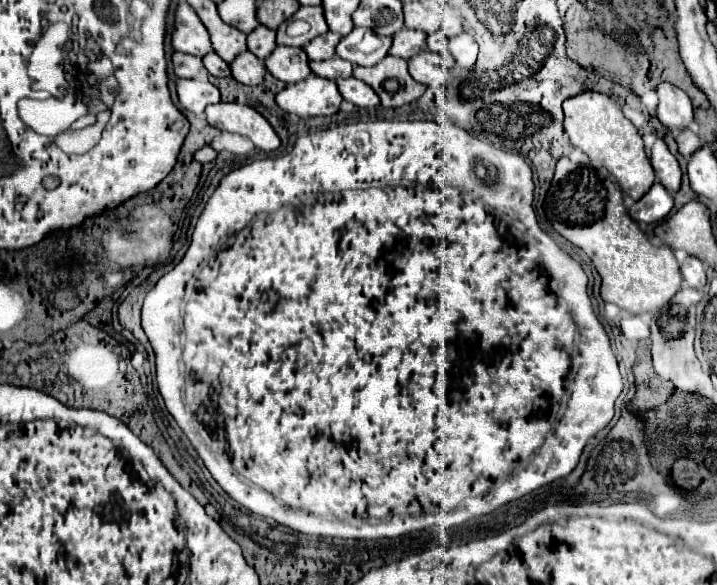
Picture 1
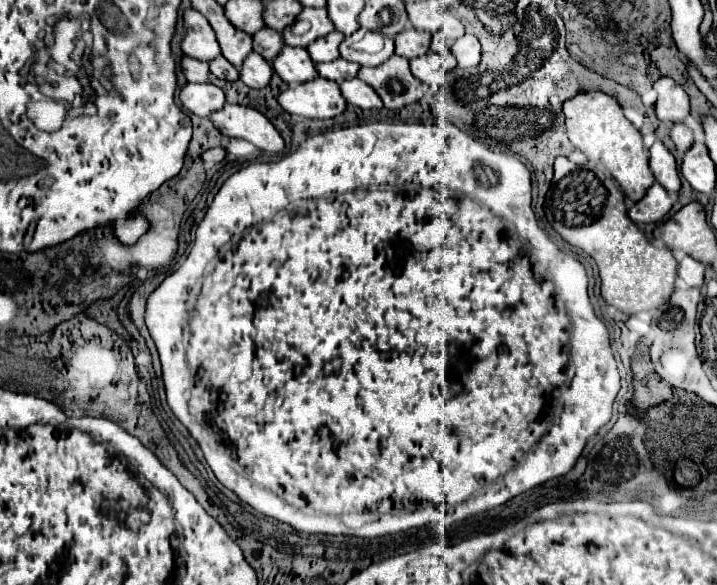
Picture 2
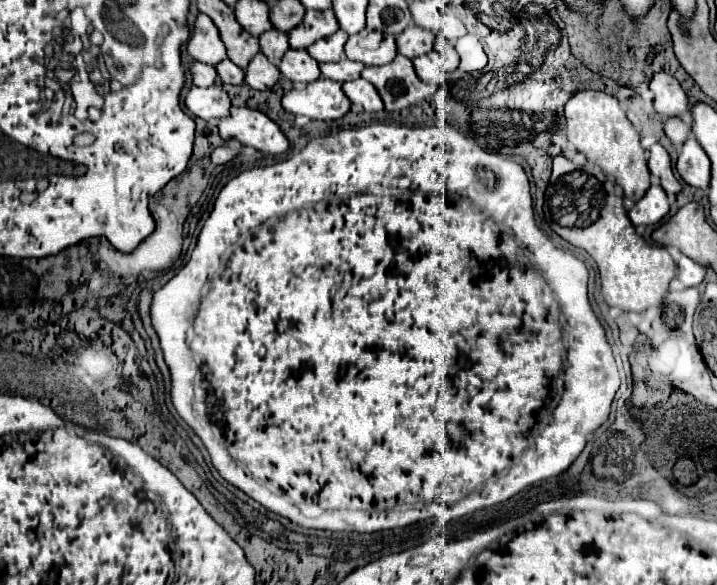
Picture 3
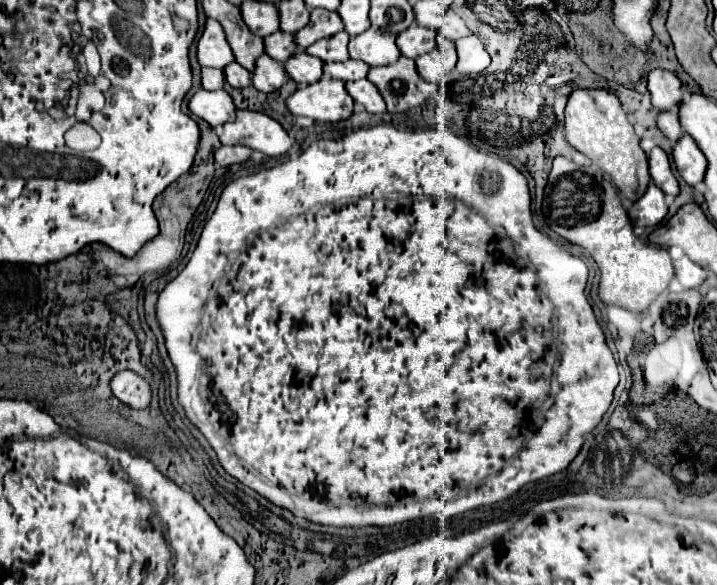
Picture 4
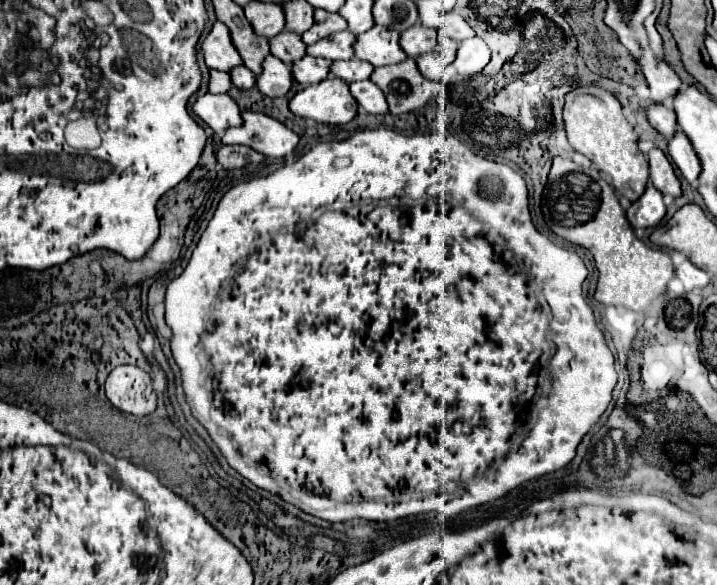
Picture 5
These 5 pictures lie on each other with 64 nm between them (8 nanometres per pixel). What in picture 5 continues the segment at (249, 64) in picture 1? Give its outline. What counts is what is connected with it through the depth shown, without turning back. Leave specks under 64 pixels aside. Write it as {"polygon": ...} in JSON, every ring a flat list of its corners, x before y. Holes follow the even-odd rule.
{"polygon":[[266,56,262,62,262,74,256,76,256,88,270,98,278,98,284,96,290,90,290,86,292,86,290,68,276,56]]}

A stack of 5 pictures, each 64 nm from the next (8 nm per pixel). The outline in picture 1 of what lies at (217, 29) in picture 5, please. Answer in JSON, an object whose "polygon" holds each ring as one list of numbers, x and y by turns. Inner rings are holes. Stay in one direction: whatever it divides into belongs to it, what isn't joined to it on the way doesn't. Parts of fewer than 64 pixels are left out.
{"polygon":[[180,2,174,14,174,32,172,32,172,48,178,52,186,52,202,58,212,52,212,44,208,40,208,30,200,24,200,18,186,2]]}

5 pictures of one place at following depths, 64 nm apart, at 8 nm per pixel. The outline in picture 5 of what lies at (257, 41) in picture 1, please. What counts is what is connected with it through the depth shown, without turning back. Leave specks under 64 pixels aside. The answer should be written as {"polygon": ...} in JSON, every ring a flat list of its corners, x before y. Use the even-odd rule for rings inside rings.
{"polygon":[[284,30,274,38,270,38,270,52,276,58,280,58,286,66,292,66,292,62,296,62,306,54,306,44,302,44,298,34]]}

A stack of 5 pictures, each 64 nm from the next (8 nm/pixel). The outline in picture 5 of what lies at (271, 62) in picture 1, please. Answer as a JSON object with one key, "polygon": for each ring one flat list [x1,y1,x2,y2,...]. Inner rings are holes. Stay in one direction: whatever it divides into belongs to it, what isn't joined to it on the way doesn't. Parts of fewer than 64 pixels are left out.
{"polygon":[[302,56,300,60,296,60,292,64,292,76,296,82,300,82,302,86,308,86,308,84,316,84,316,82,322,82,328,72,330,72,330,64,328,60,324,58,312,58,312,56]]}

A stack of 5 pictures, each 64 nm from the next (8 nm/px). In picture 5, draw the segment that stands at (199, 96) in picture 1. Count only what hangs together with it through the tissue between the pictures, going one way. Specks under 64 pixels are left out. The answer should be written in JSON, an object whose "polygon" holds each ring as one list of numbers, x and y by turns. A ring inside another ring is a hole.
{"polygon":[[206,92,200,96,192,110,196,116,200,116,214,132,224,132,230,126,240,126,240,110,236,102,228,94,210,94]]}

